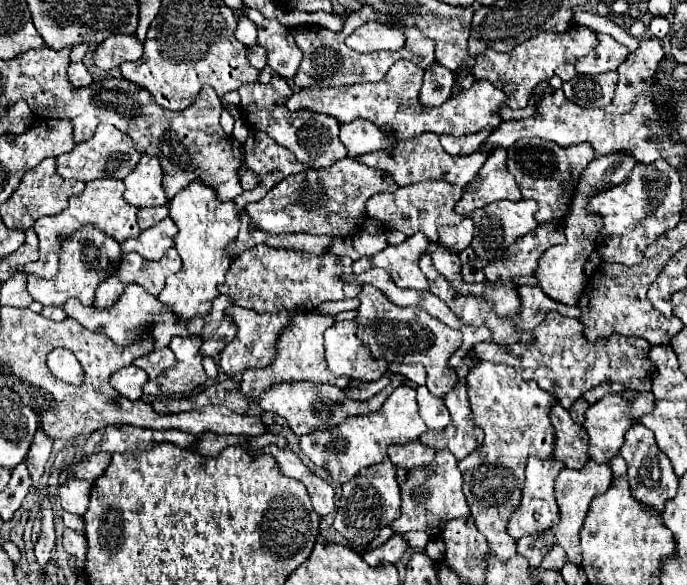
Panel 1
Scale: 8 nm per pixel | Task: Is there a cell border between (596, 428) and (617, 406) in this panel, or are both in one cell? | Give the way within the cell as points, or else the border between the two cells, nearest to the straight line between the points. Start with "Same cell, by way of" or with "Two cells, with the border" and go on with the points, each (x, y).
Same cell, by way of (608, 420)

